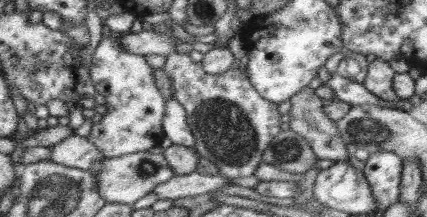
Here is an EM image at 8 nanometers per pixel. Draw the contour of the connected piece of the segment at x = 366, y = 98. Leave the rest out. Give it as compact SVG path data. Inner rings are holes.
M332 73L331 78L325 84L334 92L334 99L343 101L352 107L363 104L390 107L385 101L381 101L379 97L371 95L362 84L353 83L353 81L349 81L349 79L337 73Z

